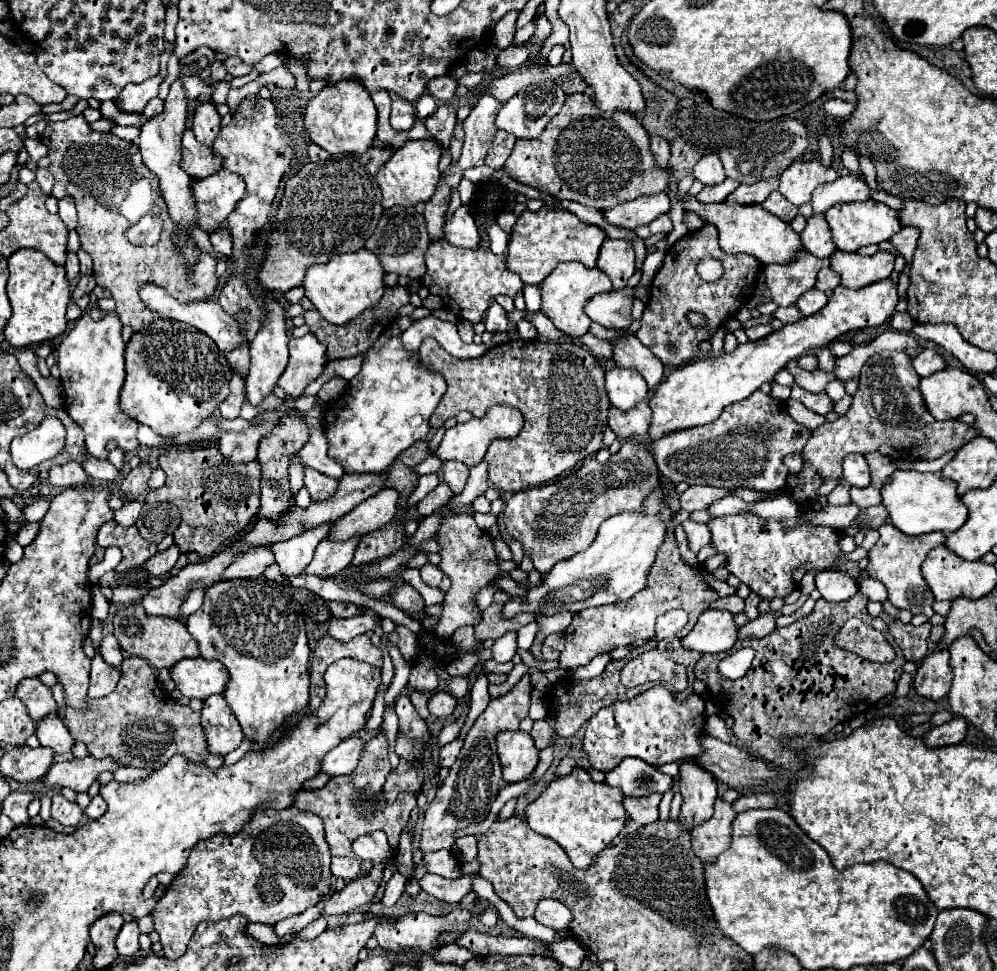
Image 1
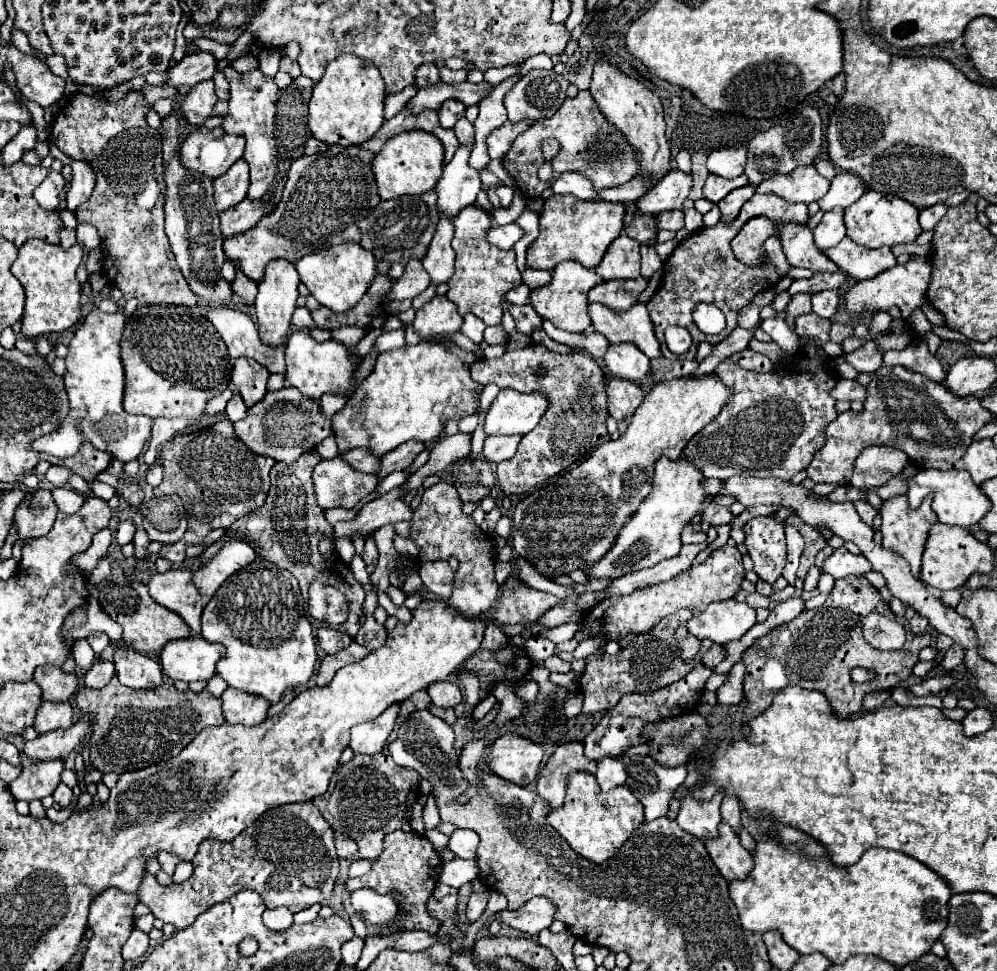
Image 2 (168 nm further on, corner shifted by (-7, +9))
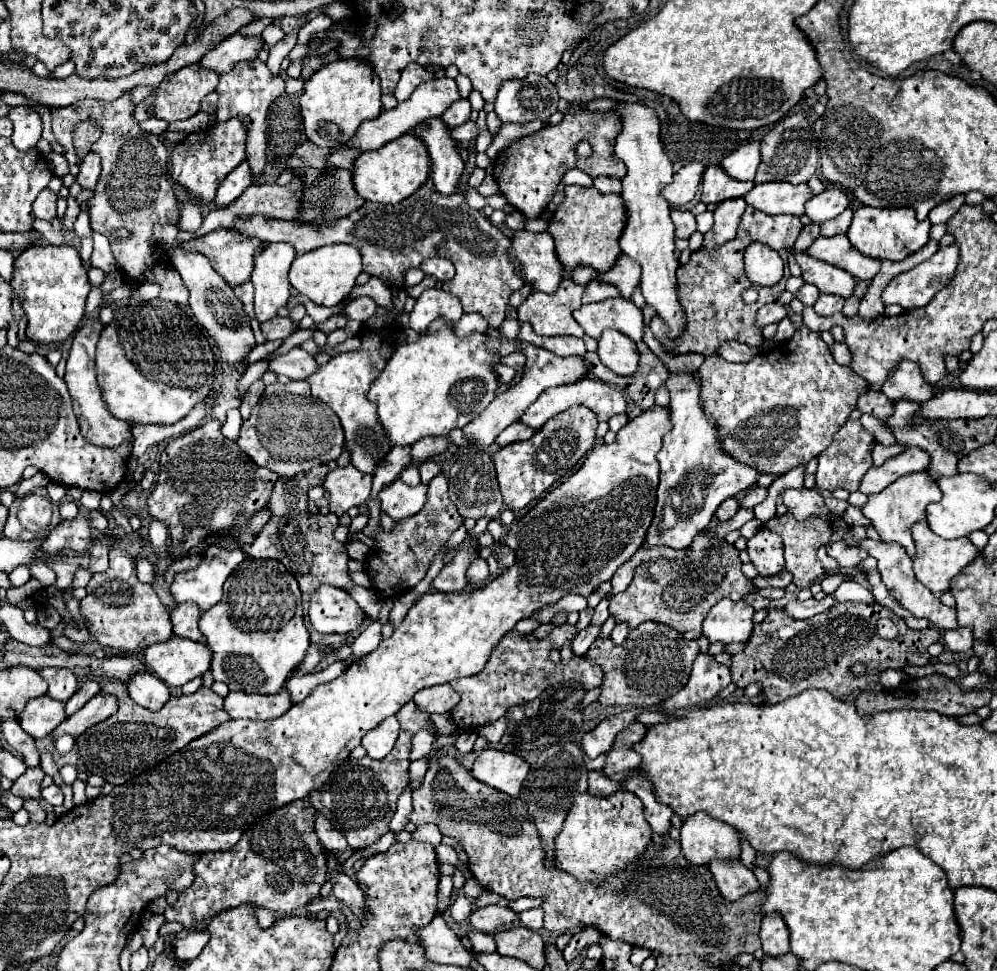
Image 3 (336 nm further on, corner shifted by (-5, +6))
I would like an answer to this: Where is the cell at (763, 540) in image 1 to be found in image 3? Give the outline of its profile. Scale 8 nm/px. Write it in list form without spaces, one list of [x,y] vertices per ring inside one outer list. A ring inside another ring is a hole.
[[[761,527],[749,541],[747,541],[747,553],[751,557],[751,563],[763,577],[777,575],[783,569],[783,543],[781,537],[767,527]]]

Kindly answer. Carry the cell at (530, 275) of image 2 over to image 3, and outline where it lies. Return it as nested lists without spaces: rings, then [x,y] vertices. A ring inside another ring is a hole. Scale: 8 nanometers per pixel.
[[[519,229],[511,237],[509,261],[515,265],[519,277],[533,287],[533,291],[555,293],[563,279],[561,265],[555,255],[553,237],[547,231],[531,233]]]

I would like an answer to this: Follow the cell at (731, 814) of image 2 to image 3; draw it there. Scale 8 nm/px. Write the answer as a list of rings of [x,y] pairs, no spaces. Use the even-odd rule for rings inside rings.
[[[741,835],[739,837],[739,845],[741,845],[741,855],[739,855],[739,859],[741,859],[741,863],[745,865],[745,867],[753,867],[755,865],[755,851],[753,851],[753,847],[747,843],[747,839]]]

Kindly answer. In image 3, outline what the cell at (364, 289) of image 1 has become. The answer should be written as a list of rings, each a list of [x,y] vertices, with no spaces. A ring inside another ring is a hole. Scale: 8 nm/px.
[[[327,245],[313,249],[305,255],[295,257],[291,271],[289,271],[289,281],[293,287],[307,295],[313,303],[323,305],[323,307],[337,307],[355,287],[355,281],[361,273],[361,253],[351,247],[351,245]]]

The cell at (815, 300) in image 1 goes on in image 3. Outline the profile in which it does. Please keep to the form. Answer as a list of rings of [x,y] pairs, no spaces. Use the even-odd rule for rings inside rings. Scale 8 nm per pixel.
[[[819,295],[817,303],[813,305],[813,309],[821,315],[821,317],[831,317],[835,313],[841,313],[845,299],[841,299],[839,295]]]

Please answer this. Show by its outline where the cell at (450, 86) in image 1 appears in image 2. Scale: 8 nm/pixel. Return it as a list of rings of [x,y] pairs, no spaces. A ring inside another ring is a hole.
[[[425,62],[415,70],[415,86],[417,88],[427,86],[427,84],[435,84],[435,82],[439,82],[439,70],[435,64]]]

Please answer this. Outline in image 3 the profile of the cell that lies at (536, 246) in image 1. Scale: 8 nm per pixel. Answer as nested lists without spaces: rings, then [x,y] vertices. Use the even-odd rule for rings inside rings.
[[[577,185],[565,187],[565,197],[553,213],[547,231],[555,239],[555,253],[563,271],[571,273],[581,265],[589,265],[595,271],[609,271],[621,253],[619,235],[625,225],[625,209],[621,195],[601,195],[595,187],[583,189]]]

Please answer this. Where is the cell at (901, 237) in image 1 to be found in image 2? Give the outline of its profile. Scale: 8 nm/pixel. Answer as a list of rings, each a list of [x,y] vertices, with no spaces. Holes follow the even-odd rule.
[[[939,202],[939,204],[935,204],[935,206],[927,208],[927,210],[921,210],[921,214],[919,214],[921,228],[923,230],[933,230],[935,224],[945,216],[945,212],[947,212],[947,206],[943,202]]]

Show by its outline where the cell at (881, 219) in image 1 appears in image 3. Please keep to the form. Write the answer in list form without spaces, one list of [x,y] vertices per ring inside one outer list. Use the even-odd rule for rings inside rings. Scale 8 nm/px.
[[[861,205],[855,215],[853,223],[847,231],[849,241],[853,243],[855,249],[859,249],[863,255],[875,257],[875,259],[891,259],[891,261],[901,261],[913,251],[921,249],[929,241],[929,229],[931,223],[929,219],[919,221],[915,217],[915,211],[905,207],[905,209],[875,209]]]

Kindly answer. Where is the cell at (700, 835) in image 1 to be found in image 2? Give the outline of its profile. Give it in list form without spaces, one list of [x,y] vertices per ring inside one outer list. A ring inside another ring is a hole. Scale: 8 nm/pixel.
[[[725,822],[719,826],[721,836],[717,840],[705,840],[705,848],[719,868],[725,880],[745,880],[755,866],[753,856],[741,846],[739,836]]]

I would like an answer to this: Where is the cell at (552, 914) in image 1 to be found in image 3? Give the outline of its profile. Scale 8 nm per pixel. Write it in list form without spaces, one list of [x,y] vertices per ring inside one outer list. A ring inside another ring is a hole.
[[[487,905],[471,913],[469,923],[473,929],[483,931],[483,933],[495,933],[497,927],[511,927],[513,923],[519,921],[519,915],[509,909],[509,907],[499,907],[499,905]]]

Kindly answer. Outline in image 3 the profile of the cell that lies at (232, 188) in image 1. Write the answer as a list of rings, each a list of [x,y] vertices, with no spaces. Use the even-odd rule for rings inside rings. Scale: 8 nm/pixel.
[[[243,161],[237,169],[233,169],[221,183],[217,195],[215,195],[215,205],[217,207],[227,207],[229,203],[233,203],[249,185],[253,183],[253,177],[251,177],[251,169],[249,165]]]

